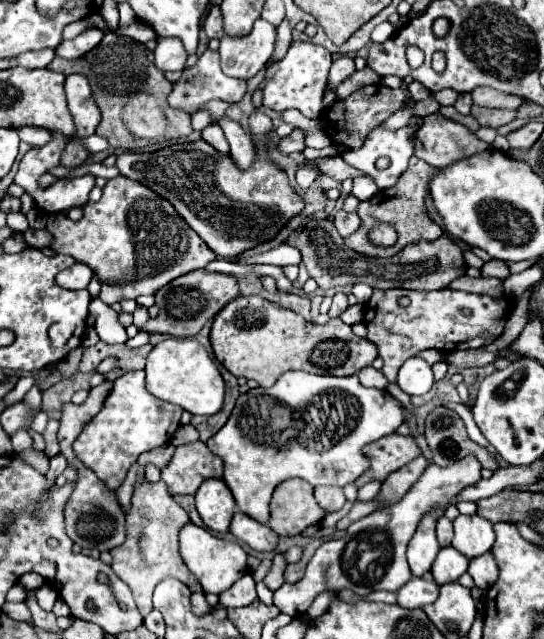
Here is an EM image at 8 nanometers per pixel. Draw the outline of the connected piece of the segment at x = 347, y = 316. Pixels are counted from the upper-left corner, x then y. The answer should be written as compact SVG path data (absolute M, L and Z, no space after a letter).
M361 304L351 306L347 312L341 314L341 320L343 320L345 324L349 324L349 326L353 326L353 324L357 324L357 322L363 322L363 306L361 306Z

